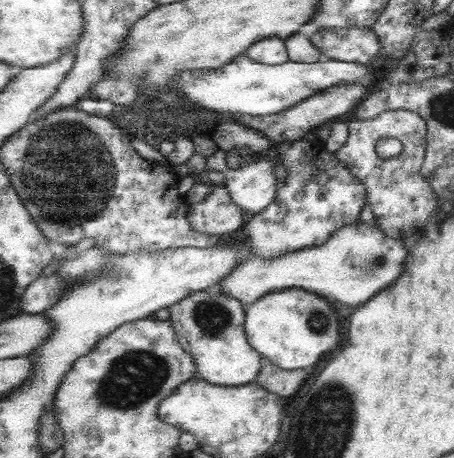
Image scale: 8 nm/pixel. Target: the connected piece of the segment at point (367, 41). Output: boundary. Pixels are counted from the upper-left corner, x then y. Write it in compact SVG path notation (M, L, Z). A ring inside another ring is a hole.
M369 27L319 28L310 38L322 57L345 63L368 65L381 49L379 38Z

